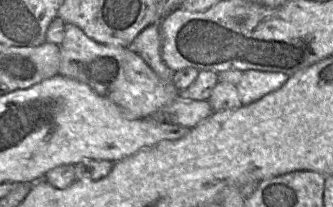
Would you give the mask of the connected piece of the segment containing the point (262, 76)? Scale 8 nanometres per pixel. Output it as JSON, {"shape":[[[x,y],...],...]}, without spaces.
{"shape":[[[259,70],[243,71],[242,79],[236,86],[243,105],[248,105],[263,96],[278,90],[290,76],[281,72]]]}

